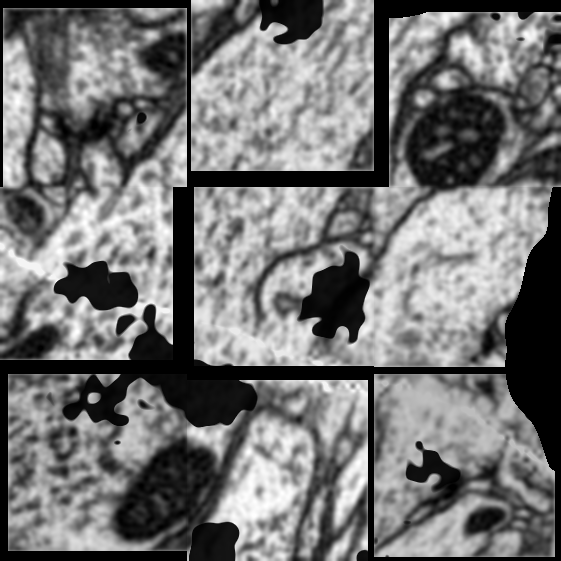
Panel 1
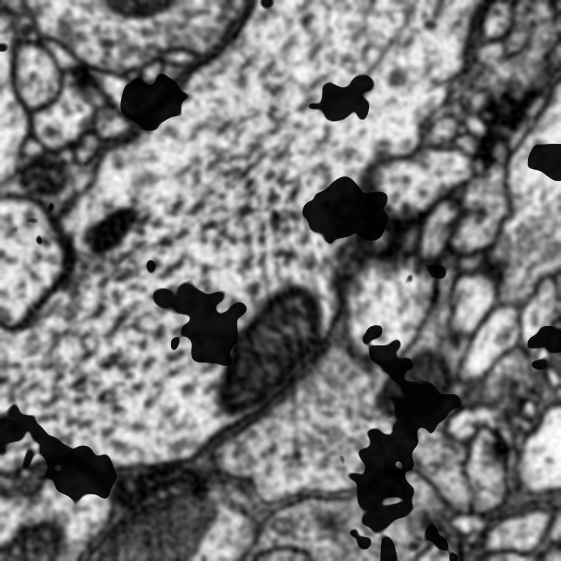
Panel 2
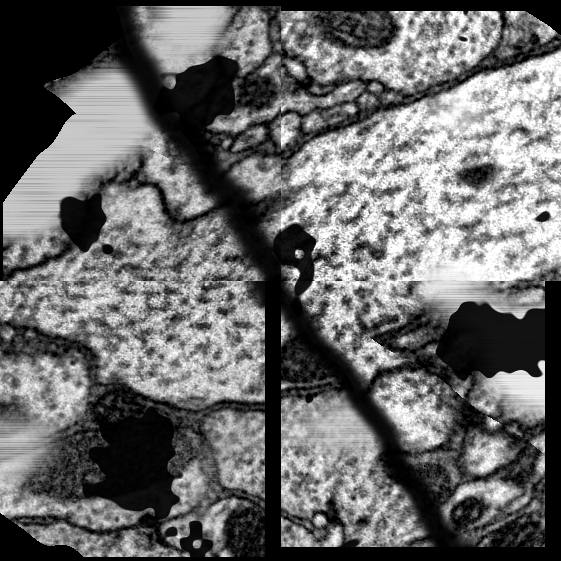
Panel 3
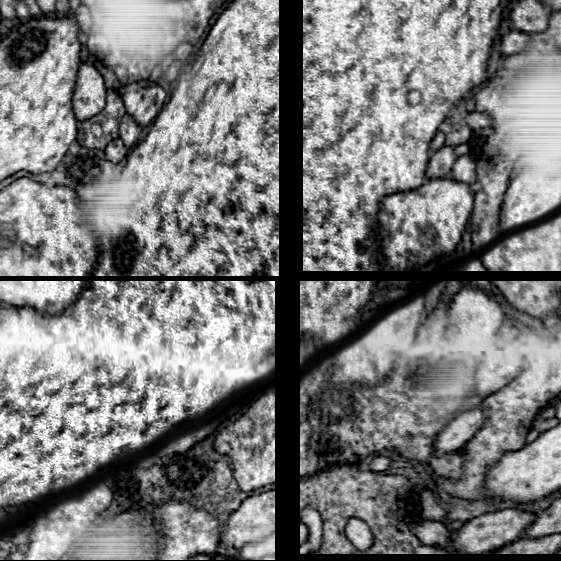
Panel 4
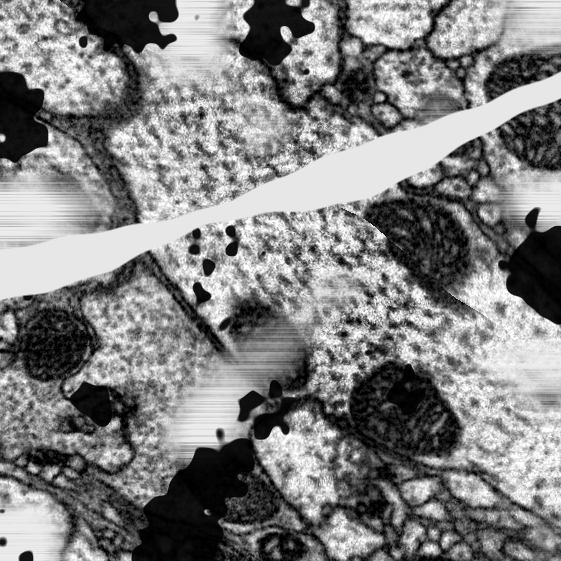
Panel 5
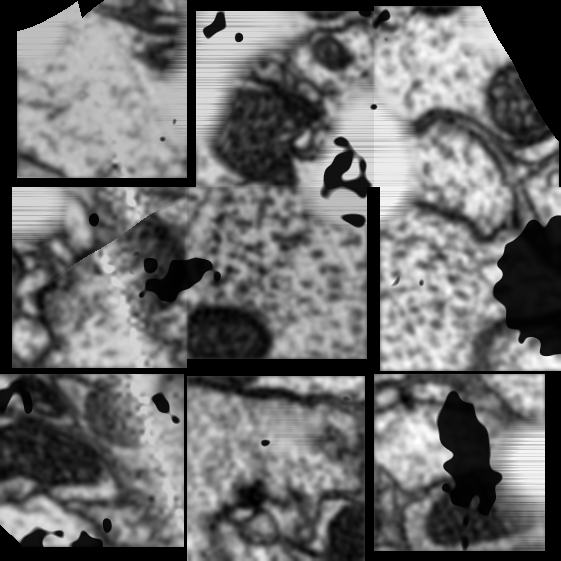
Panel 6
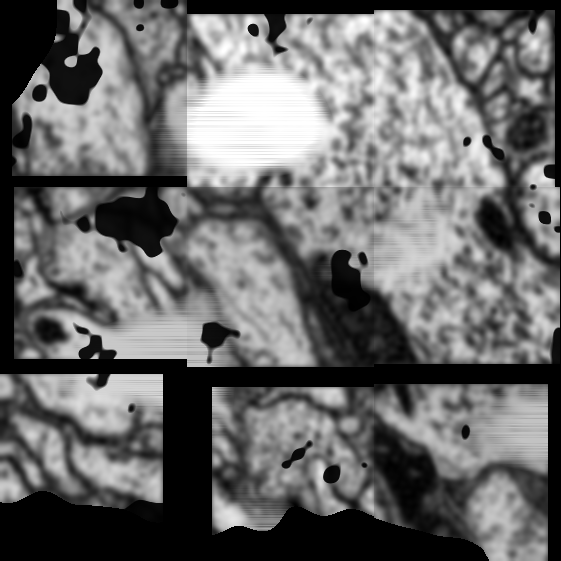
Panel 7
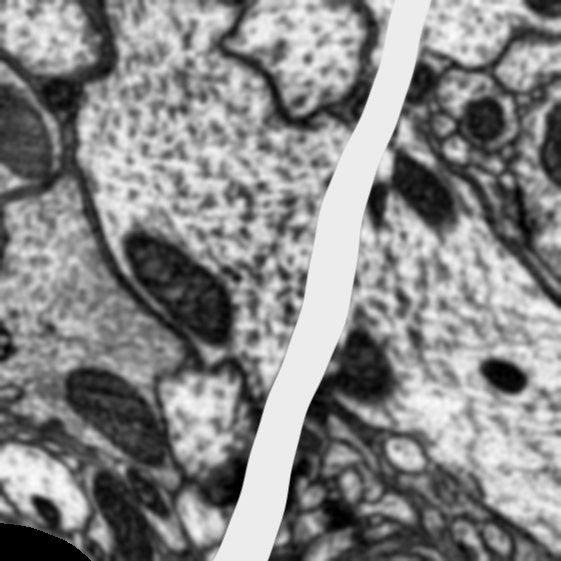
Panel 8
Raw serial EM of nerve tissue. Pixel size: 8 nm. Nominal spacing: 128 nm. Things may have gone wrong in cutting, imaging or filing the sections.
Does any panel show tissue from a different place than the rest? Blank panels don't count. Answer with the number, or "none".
none

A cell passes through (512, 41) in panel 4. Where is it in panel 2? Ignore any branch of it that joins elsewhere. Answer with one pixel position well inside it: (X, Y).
(490, 54)

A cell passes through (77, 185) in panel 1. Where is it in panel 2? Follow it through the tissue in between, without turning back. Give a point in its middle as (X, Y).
(111, 125)

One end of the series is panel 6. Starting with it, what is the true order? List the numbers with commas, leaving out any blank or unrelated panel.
6, 5, 8, 3, 2, 4, 7, 1

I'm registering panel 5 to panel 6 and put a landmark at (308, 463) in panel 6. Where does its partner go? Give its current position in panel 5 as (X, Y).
(139, 346)

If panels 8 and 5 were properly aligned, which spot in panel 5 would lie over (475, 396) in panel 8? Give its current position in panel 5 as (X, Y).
(515, 414)

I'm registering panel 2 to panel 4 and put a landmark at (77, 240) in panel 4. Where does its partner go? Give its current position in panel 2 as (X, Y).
(38, 253)

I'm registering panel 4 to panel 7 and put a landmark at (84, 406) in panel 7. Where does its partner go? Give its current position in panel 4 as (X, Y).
(508, 498)

